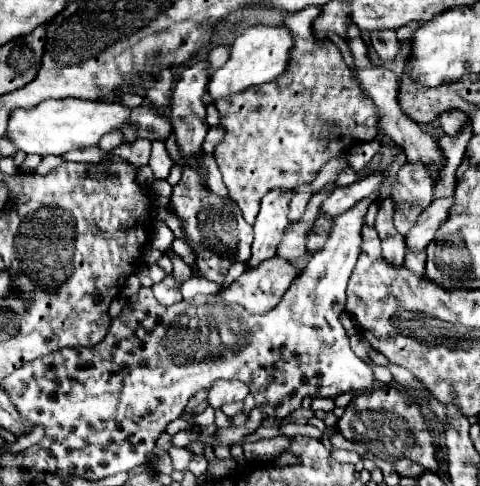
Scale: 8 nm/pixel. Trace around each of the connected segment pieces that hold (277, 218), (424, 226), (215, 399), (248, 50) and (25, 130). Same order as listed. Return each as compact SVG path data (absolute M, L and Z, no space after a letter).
M273 190L269 194L265 194L265 198L261 200L261 210L257 214L257 220L253 224L253 232L255 232L255 242L253 242L253 256L249 258L249 262L241 264L233 264L229 268L229 274L225 278L225 284L231 284L237 276L241 276L245 272L245 266L257 266L267 258L273 258L285 230L289 228L289 202L293 198L293 192L287 190L285 194L281 190Z
M439 198L439 200L433 200L431 206L425 208L425 212L421 212L417 224L405 236L409 250L421 252L433 240L437 228L449 218L451 204L453 204L453 198Z
M239 380L233 382L215 382L213 388L209 390L209 404L213 408L219 408L227 402L237 402L237 400L245 400L245 396L249 394L247 384L241 384Z
M253 26L247 28L231 46L231 56L227 60L225 66L221 66L219 70L213 72L207 92L213 100L221 100L221 98L229 98L237 92L247 90L249 86L257 86L269 80L275 80L281 72L285 72L285 60L289 54L289 48L293 46L291 42L291 34L281 28L269 28L269 26Z
M57 98L45 100L33 108L17 108L9 118L7 138L27 154L67 154L71 150L85 150L97 146L99 138L111 132L121 132L131 124L131 108L123 102L101 102L101 100L77 100Z

